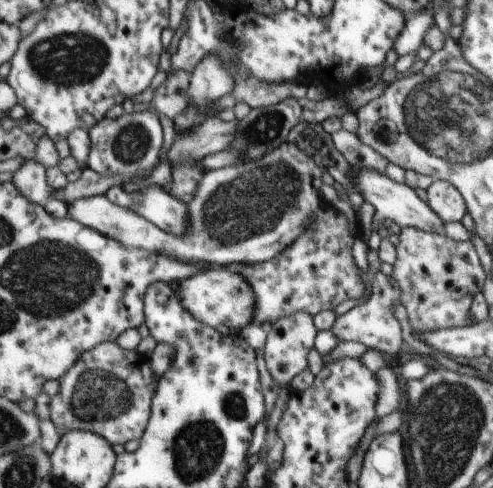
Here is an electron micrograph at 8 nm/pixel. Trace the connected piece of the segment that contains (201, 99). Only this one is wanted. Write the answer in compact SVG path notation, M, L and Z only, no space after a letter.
M207 55L192 72L189 105L206 111L209 103L231 93L235 87L235 80L224 65L224 60L219 55Z

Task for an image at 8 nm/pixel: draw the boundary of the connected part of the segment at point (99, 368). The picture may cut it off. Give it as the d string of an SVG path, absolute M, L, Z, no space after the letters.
M117 341L98 344L60 378L60 394L52 396L50 401L51 421L68 432L96 432L113 446L140 441L150 422L159 380L155 379L148 357L123 348Z

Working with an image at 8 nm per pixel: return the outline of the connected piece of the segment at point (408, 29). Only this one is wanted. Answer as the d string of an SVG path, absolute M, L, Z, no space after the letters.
M418 12L408 16L399 31L399 40L395 40L396 55L404 56L408 53L416 52L422 42L424 35L434 24L434 18L430 12Z

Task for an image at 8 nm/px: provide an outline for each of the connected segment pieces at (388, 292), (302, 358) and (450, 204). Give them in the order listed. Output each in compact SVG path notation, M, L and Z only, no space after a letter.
M376 272L371 277L371 283L372 291L368 299L338 316L331 331L339 342L343 340L361 342L365 349L375 349L393 357L396 356L403 341L401 340L400 324L393 316L391 304L400 300L401 292L393 279L380 272Z
M299 311L294 315L284 316L272 324L268 330L268 339L263 353L267 370L279 386L289 386L289 382L309 366L307 358L315 346L315 338L317 338L319 331L314 316L307 311Z
M437 179L425 190L426 203L444 223L457 222L465 216L466 203L454 185Z

